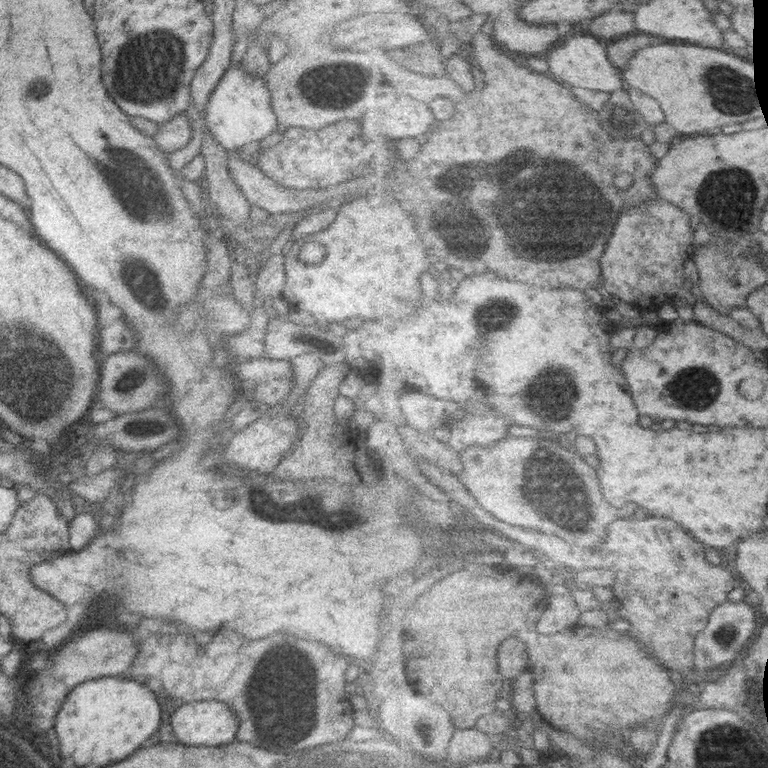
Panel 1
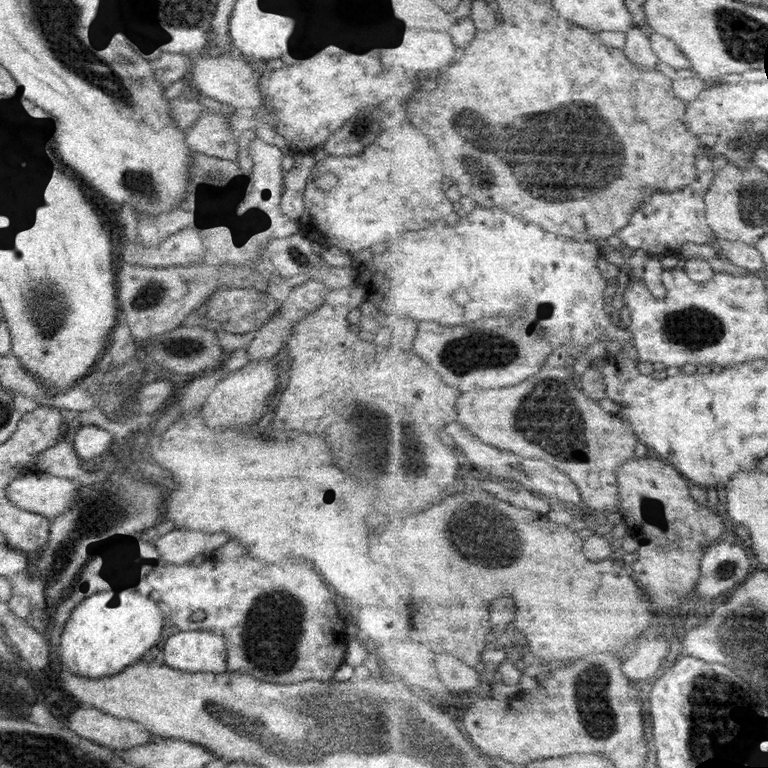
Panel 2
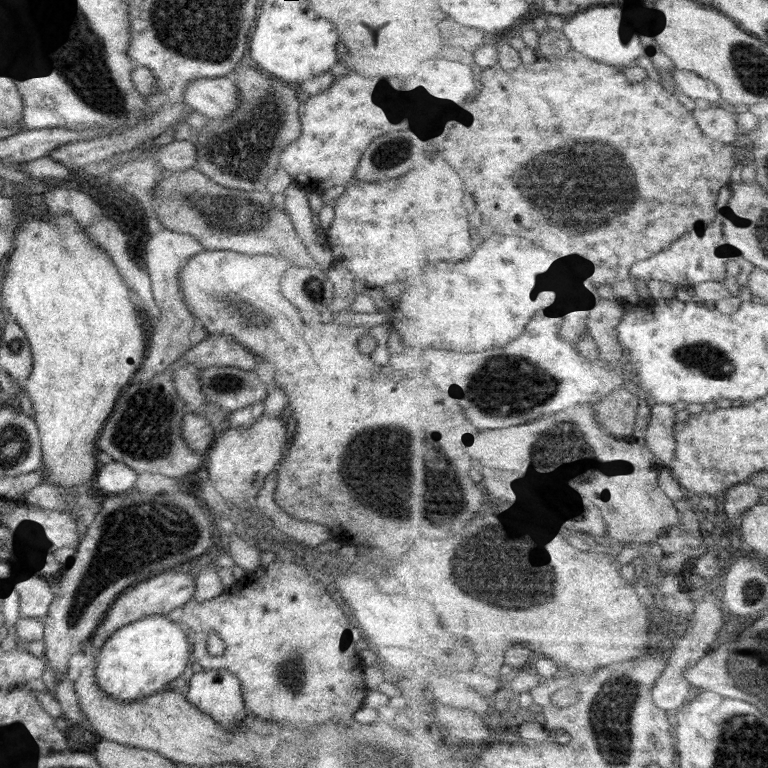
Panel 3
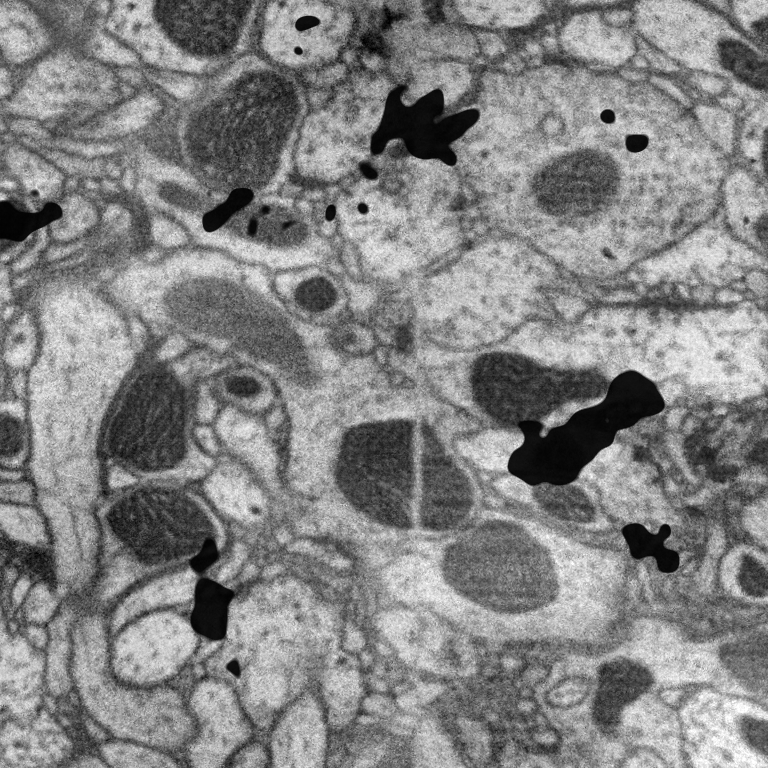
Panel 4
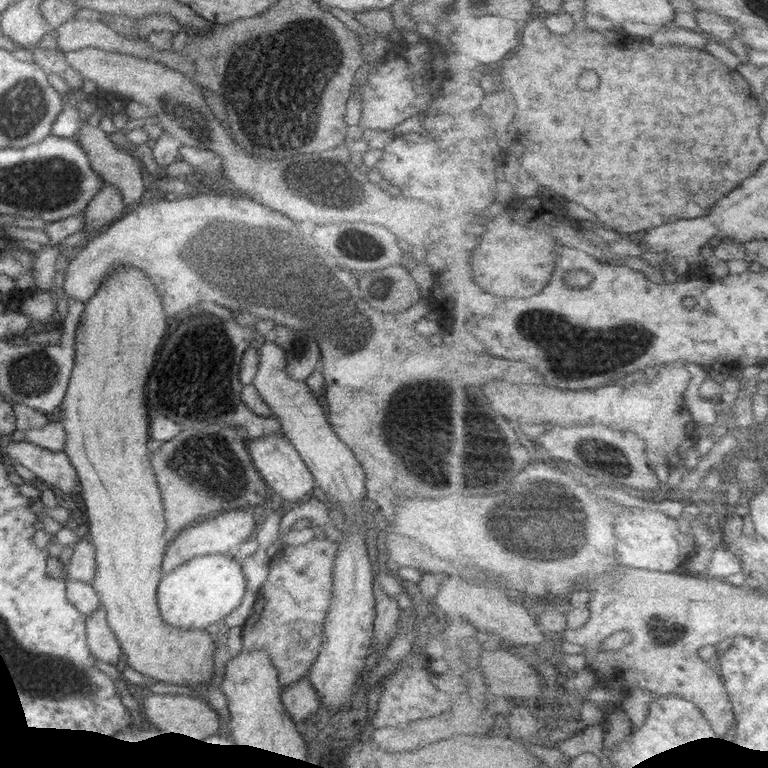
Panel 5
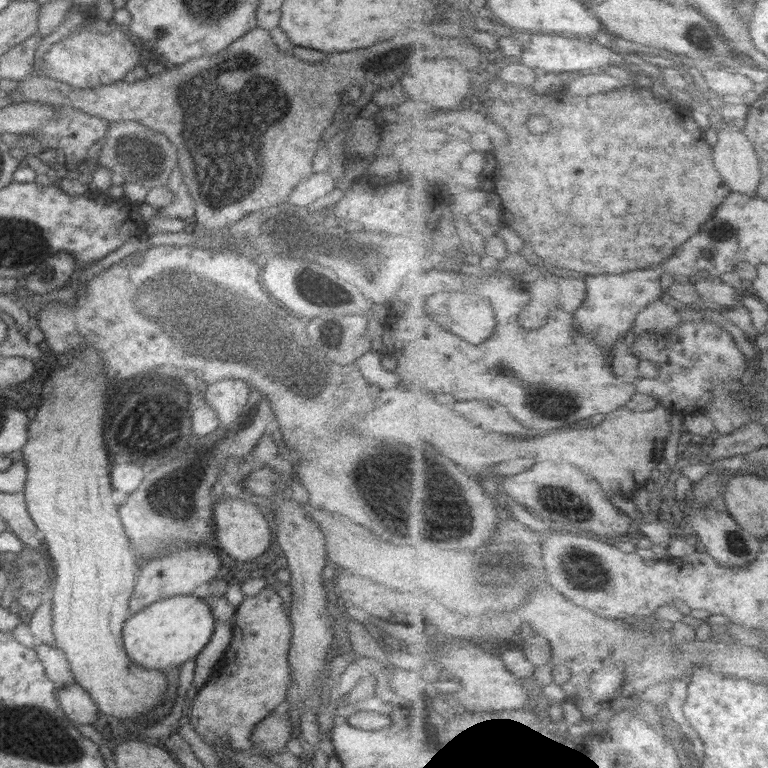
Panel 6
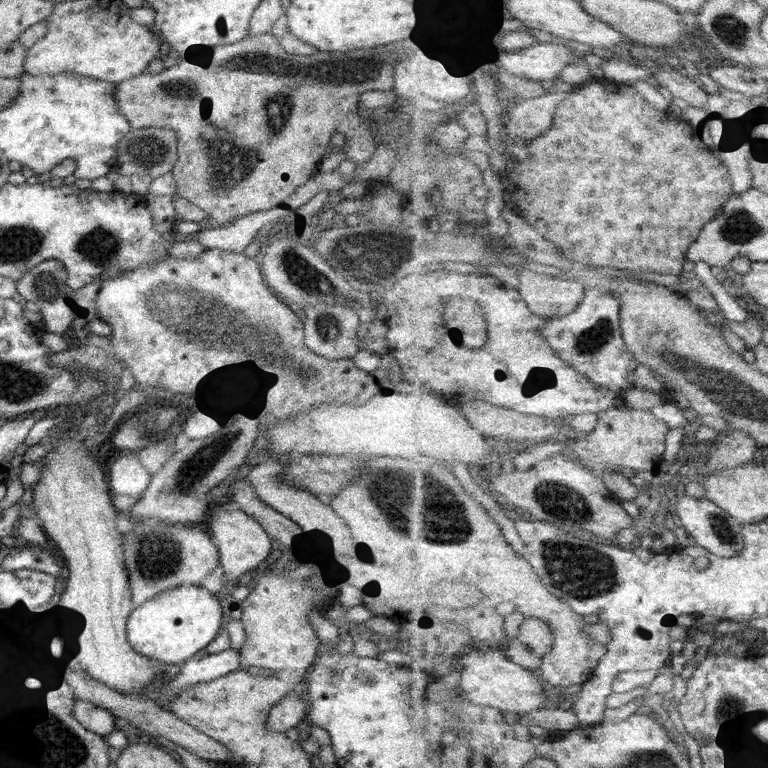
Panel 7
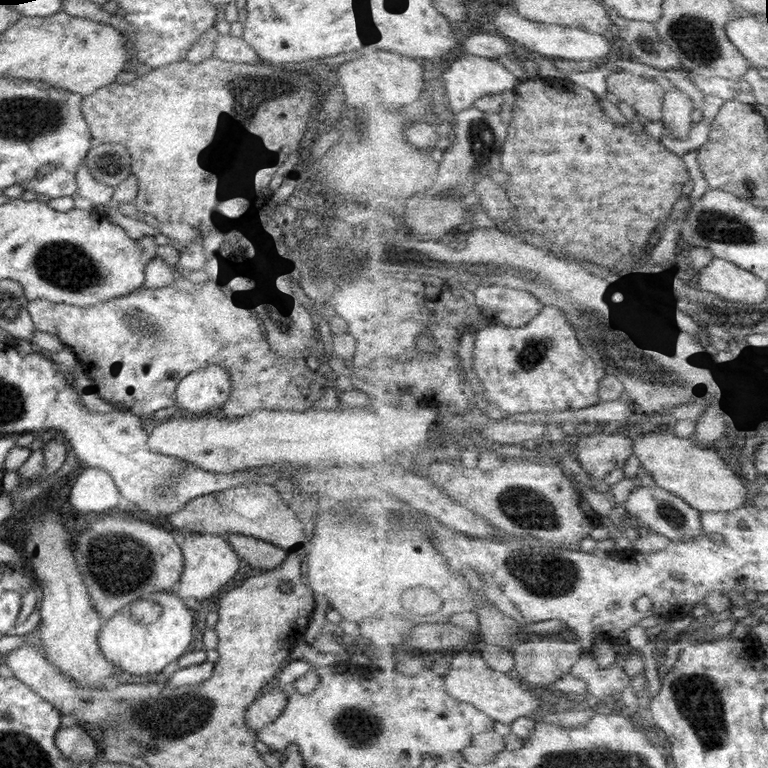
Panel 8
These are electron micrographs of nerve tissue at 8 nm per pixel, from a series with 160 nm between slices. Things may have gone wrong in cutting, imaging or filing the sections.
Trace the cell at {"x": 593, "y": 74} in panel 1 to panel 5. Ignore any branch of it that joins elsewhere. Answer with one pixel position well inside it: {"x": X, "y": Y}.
{"x": 636, "y": 2}

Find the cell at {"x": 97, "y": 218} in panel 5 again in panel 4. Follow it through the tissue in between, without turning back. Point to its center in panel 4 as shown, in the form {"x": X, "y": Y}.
{"x": 73, "y": 215}

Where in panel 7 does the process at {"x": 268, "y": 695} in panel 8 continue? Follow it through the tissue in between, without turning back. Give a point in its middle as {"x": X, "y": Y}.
{"x": 288, "y": 713}

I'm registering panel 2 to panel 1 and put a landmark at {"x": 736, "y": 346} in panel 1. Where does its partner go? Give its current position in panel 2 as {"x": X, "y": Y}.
{"x": 746, "y": 293}

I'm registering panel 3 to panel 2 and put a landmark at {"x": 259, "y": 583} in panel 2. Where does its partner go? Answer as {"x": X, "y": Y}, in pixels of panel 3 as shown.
{"x": 281, "y": 618}

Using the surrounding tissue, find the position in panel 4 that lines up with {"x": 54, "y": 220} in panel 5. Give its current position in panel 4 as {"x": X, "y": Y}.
{"x": 11, "y": 270}

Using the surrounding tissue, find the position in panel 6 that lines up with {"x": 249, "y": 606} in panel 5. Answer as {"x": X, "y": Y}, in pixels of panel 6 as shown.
{"x": 210, "y": 654}

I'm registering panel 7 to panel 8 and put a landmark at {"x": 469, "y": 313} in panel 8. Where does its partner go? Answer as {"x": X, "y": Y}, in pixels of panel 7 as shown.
{"x": 509, "y": 307}

